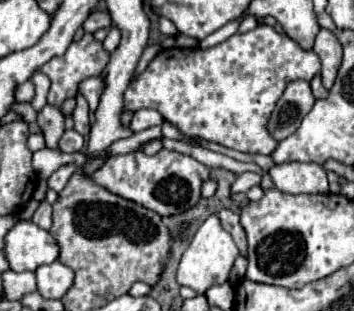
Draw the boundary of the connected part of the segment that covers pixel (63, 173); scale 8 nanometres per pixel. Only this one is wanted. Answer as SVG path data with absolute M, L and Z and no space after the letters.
M66 164L66 166L58 168L58 170L48 178L48 186L50 186L52 190L60 192L60 190L68 184L70 176L72 176L76 170L78 170L78 166L76 166L76 164Z

